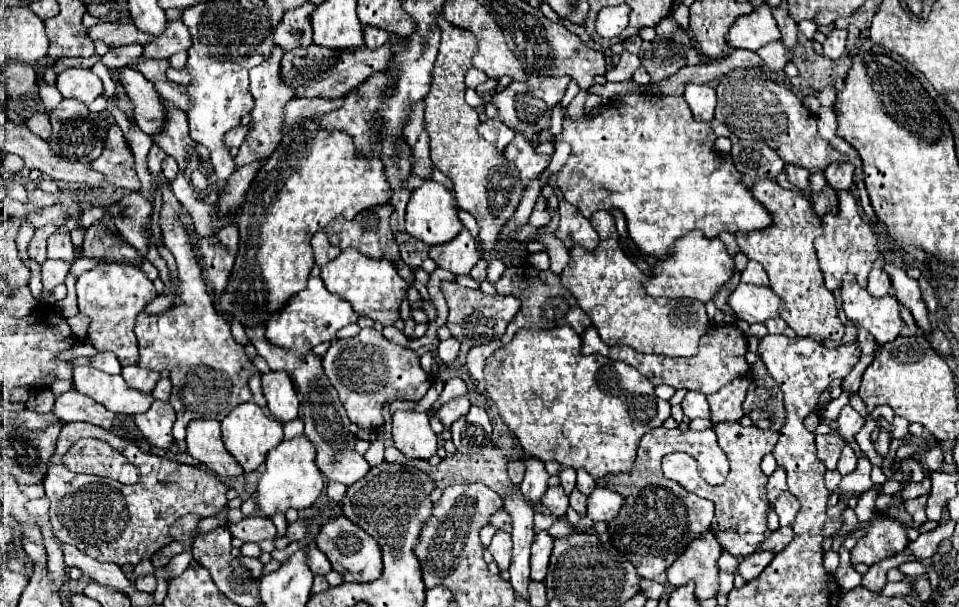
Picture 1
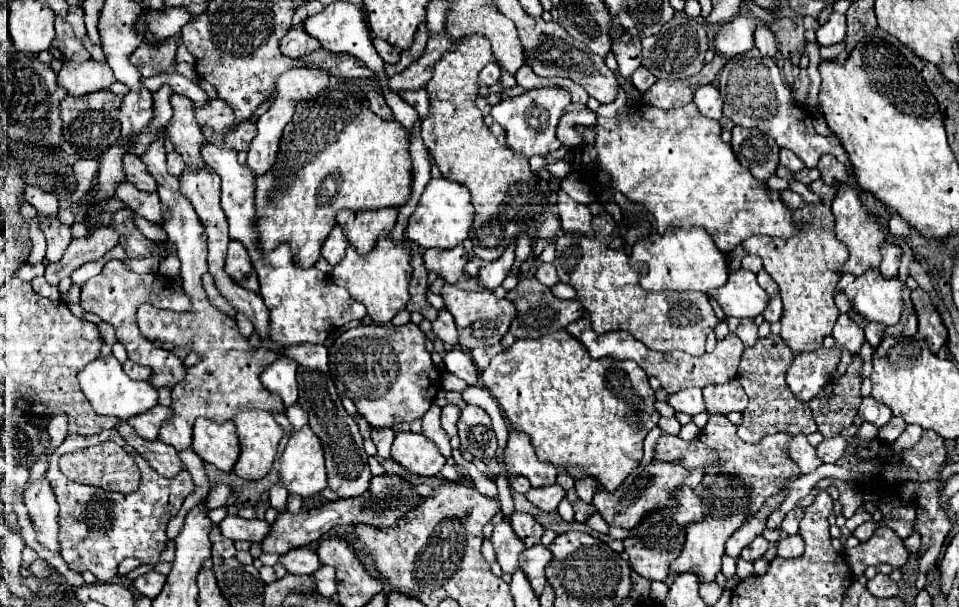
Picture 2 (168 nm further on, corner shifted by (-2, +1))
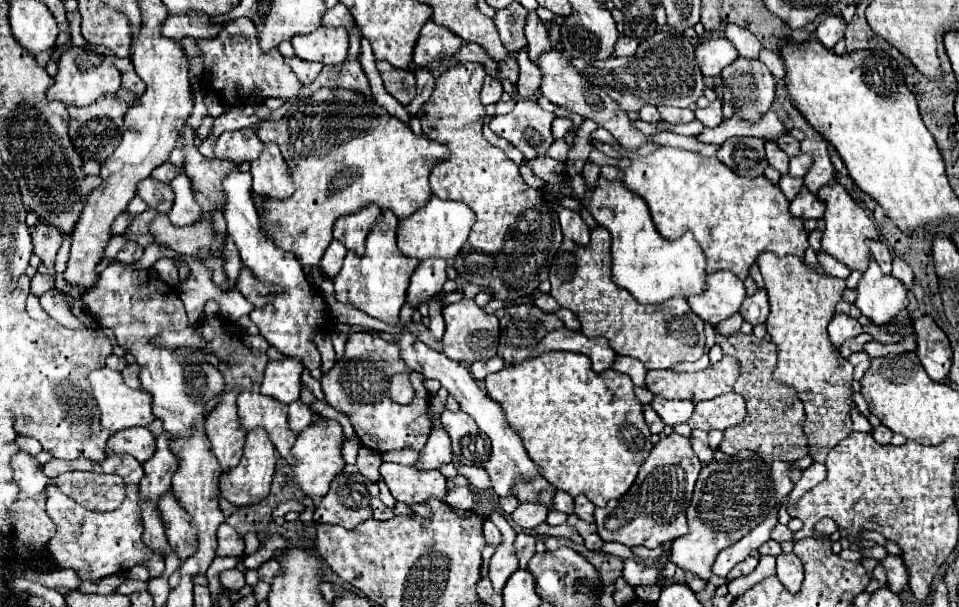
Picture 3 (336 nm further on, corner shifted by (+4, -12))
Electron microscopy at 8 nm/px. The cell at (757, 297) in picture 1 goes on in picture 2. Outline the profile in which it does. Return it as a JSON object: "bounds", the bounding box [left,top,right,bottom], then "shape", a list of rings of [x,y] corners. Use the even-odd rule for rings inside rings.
{"bounds":[709,269,769,319],"shape":[[[745,269],[729,273],[727,285],[709,291],[709,295],[717,299],[727,317],[755,319],[769,305],[769,295],[759,287],[755,273]]]}

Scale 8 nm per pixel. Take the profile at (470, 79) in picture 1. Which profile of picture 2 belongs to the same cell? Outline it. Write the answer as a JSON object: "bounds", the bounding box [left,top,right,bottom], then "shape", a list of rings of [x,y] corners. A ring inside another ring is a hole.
{"bounds":[479,63,501,87],"shape":[[[487,63],[483,69],[481,69],[481,73],[479,73],[479,85],[481,87],[489,87],[489,85],[495,85],[497,81],[499,81],[499,77],[501,77],[501,69],[499,69],[499,65],[497,63]]]}

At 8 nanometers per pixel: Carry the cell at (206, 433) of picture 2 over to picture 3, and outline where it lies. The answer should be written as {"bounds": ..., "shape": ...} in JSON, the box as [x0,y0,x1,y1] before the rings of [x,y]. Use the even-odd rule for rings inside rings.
{"bounds":[205,386,247,470],"shape":[[[235,386],[223,392],[219,404],[209,412],[205,420],[207,438],[211,440],[213,452],[223,470],[229,470],[239,464],[243,456],[247,430],[241,428],[237,418],[237,396],[241,388]]]}

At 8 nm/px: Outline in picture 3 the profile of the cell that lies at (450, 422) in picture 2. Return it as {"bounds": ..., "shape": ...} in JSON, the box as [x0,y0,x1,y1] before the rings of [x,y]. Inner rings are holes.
{"bounds":[413,430,453,470],"shape":[[[433,430],[419,454],[421,458],[413,464],[413,468],[417,470],[437,470],[441,464],[449,464],[453,458],[453,452],[445,430]]]}

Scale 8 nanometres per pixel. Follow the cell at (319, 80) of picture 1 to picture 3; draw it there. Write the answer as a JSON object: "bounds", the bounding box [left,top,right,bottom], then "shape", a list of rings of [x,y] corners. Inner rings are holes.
{"bounds":[411,22,465,70],"shape":[[[427,22],[421,30],[421,36],[417,40],[415,46],[415,54],[413,54],[413,62],[411,62],[411,70],[415,66],[427,66],[431,62],[443,60],[443,58],[451,58],[459,52],[459,48],[465,42],[461,38],[457,38],[451,30],[445,30],[443,26],[437,26],[435,22]]]}

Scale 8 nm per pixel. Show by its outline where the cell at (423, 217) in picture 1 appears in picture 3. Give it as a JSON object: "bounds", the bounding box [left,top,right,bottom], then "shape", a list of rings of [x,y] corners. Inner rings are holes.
{"bounds":[397,196,475,260],"shape":[[[433,196],[427,206],[417,210],[413,216],[399,220],[397,226],[397,246],[403,254],[425,260],[425,258],[455,258],[459,250],[463,248],[471,228],[475,224],[475,214],[471,208],[467,208],[463,202],[451,202],[451,200],[439,200]]]}

